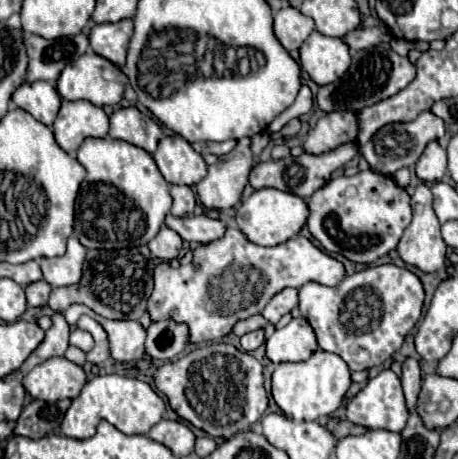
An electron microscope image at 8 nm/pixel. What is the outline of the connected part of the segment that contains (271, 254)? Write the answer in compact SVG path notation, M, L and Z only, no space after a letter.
M229 225L223 239L195 249L189 265L171 269L169 263L159 263L155 267L155 289L149 297L149 315L153 321L173 319L187 323L191 343L215 341L229 335L237 321L261 313L281 289L299 289L309 281L335 287L343 277L343 263L317 249L301 235L275 247L261 247L247 241L237 225Z

